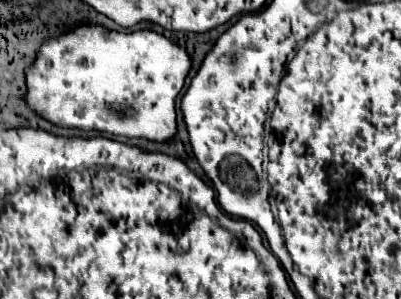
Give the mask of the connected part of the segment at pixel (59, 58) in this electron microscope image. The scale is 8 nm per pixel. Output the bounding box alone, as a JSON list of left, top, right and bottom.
[27,26,191,142]

